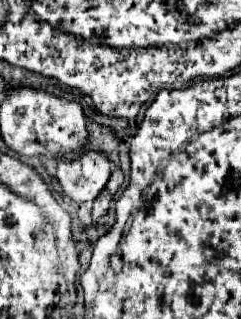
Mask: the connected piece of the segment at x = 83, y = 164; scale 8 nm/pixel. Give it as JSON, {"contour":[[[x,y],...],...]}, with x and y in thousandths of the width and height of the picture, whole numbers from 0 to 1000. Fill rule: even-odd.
{"contour":[[[373,470],[324,502],[249,508],[241,514],[241,577],[266,608],[307,633],[390,633],[390,621],[423,602],[465,539],[465,508],[440,483]]]}

